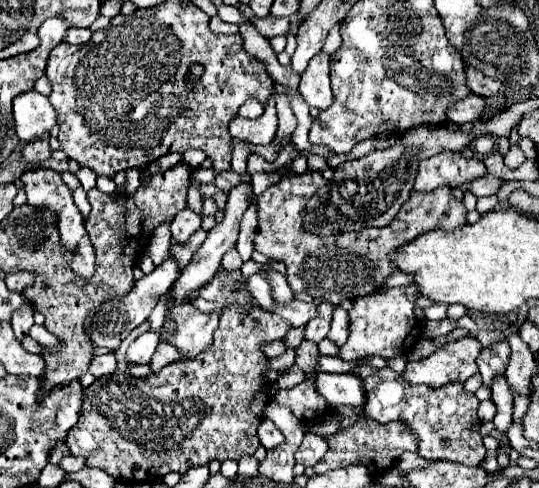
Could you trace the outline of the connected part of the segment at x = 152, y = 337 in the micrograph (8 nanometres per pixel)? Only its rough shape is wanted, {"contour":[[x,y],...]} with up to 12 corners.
{"contour":[[156,331],[142,333],[126,353],[128,363],[150,363],[160,343]]}

